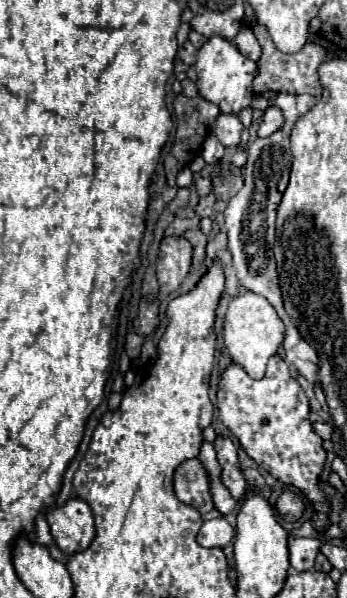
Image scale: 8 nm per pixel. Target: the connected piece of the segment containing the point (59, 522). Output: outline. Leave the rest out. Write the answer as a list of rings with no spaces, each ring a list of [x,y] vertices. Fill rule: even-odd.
[[[68,499],[60,509],[46,513],[46,519],[50,521],[54,541],[64,555],[88,549],[96,537],[92,509],[82,499]]]

